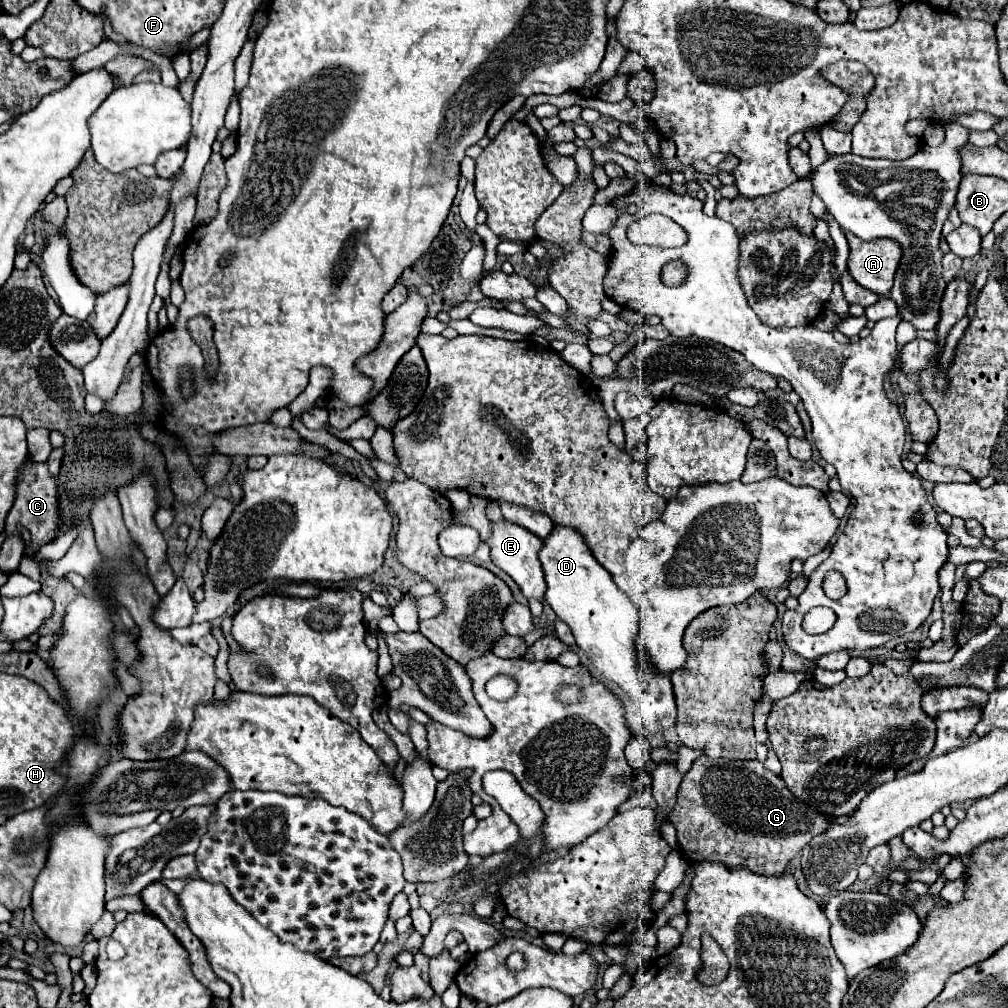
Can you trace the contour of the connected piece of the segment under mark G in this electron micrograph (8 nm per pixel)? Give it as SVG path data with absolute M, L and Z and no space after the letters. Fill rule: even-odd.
M702 756L694 760L692 768L686 772L680 788L676 806L670 814L670 822L676 828L678 844L682 844L682 856L696 864L698 860L722 860L726 866L746 864L754 872L764 872L766 876L782 874L788 862L798 856L814 836L830 828L830 816L824 816L802 800L798 800L784 784L780 776L770 772L758 760L726 760Z

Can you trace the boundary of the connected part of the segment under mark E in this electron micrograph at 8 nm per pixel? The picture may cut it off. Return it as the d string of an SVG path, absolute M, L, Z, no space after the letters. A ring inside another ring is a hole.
M500 520L500 522L492 522L490 526L490 538L488 538L488 546L490 546L490 558L492 562L502 568L508 576L512 576L512 580L520 586L522 594L528 594L528 596L534 596L534 598L540 598L542 600L542 594L546 590L546 584L544 584L544 572L542 572L542 566L540 566L540 560L538 560L538 552L542 548L542 540L532 534L530 530L510 522L510 520Z

